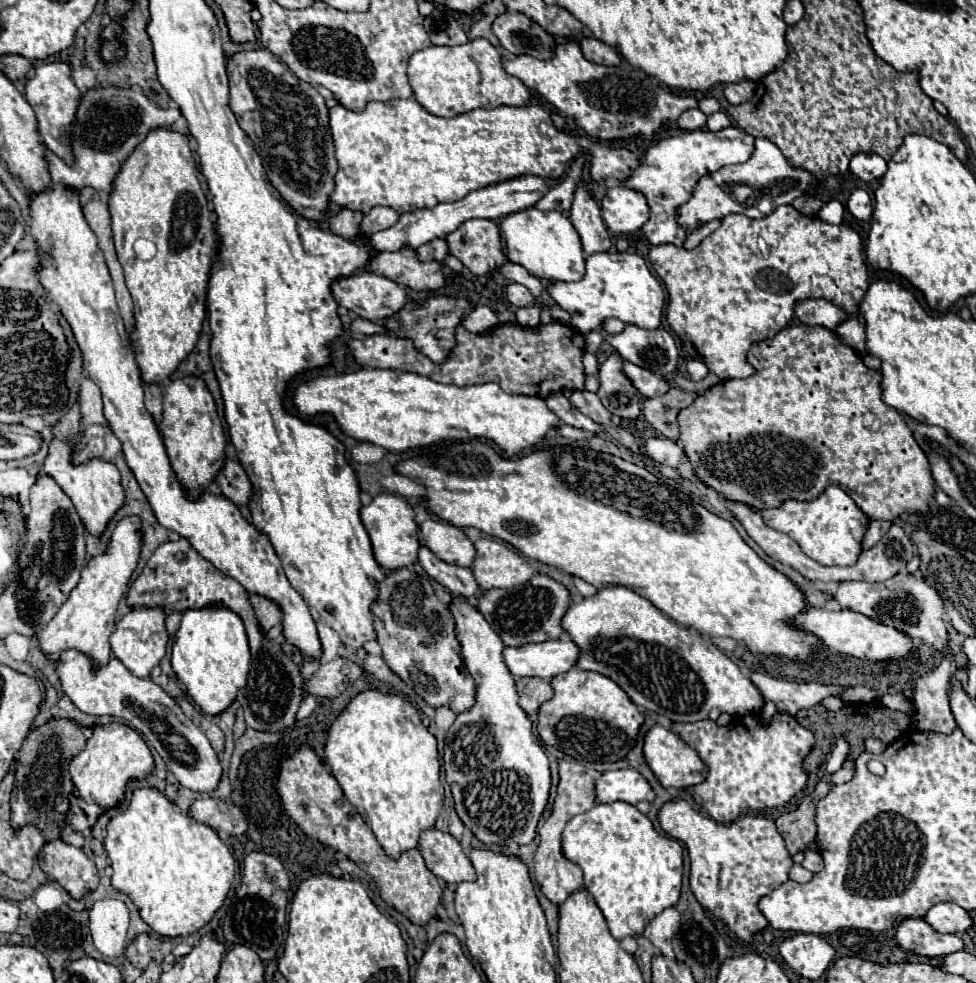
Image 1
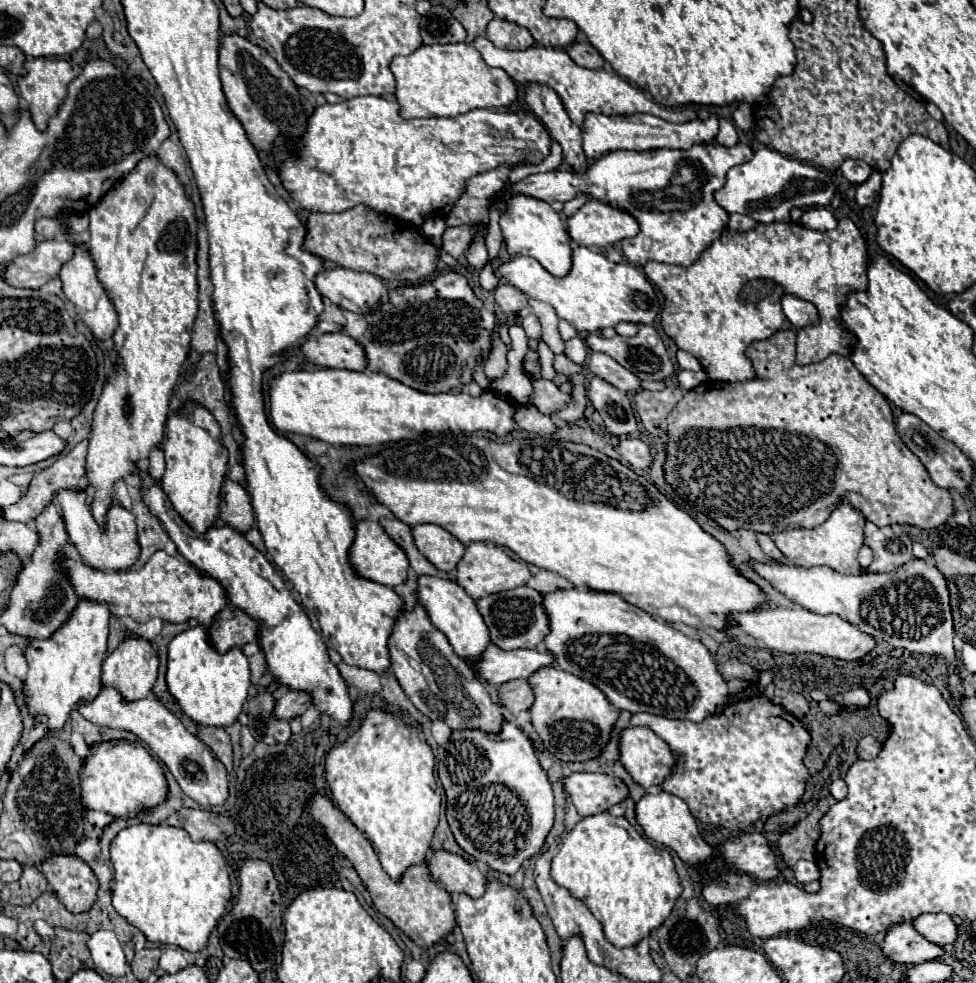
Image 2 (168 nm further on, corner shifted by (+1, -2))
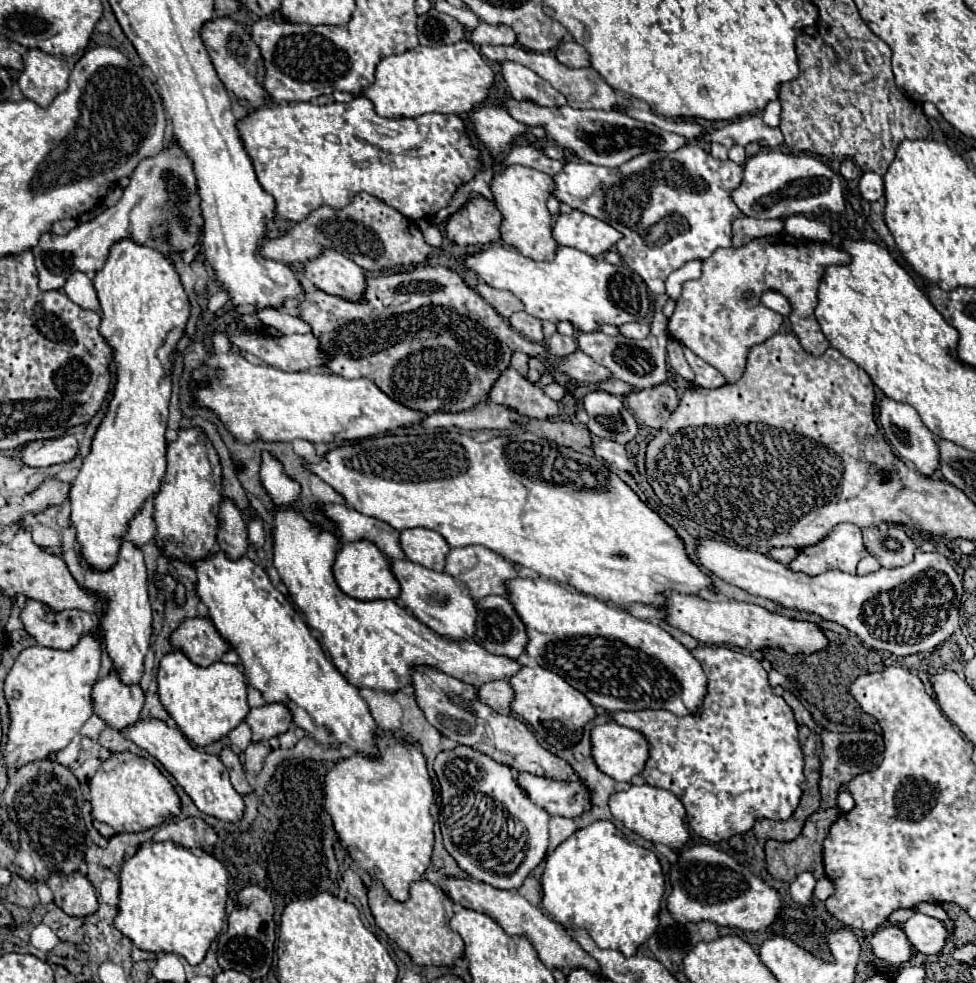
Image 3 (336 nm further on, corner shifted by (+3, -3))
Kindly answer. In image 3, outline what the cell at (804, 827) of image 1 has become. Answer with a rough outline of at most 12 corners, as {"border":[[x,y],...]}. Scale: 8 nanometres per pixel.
{"border":[[818,810],[792,842],[768,840],[766,866],[776,880],[802,872],[824,878],[822,842],[840,816]]}

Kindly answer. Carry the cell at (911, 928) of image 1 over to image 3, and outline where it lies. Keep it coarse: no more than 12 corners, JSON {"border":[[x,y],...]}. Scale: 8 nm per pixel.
{"border":[[898,926],[878,928],[870,940],[876,958],[894,966],[914,948]]}

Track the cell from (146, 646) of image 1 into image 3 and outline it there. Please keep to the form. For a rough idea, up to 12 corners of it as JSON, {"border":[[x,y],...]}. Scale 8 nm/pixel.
{"border":[[116,672],[92,688],[94,714],[112,730],[140,718],[144,694]]}

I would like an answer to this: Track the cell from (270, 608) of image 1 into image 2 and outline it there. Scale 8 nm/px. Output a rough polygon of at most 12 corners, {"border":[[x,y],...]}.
{"border":[[226,607],[210,625],[218,653],[258,641],[260,621]]}

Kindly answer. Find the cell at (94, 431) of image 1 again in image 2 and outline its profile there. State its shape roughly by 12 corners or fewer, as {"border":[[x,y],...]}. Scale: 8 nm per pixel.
{"border":[[88,439],[36,473],[26,495],[4,507],[6,519],[28,523],[58,489],[86,475]]}

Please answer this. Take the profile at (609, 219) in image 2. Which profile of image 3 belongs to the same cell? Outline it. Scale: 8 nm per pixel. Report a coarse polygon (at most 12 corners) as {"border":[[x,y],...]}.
{"border":[[580,210],[560,214],[558,246],[590,256],[610,250],[618,230]]}

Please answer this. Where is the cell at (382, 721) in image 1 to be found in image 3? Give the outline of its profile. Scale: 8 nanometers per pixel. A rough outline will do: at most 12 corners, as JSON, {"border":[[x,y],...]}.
{"border":[[378,742],[326,774],[356,866],[404,902],[430,866],[426,758]]}

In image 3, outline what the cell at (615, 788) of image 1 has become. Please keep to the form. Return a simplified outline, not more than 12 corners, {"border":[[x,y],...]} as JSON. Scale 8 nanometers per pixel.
{"border":[[522,772],[518,786],[550,816],[582,814],[580,780],[556,782]]}

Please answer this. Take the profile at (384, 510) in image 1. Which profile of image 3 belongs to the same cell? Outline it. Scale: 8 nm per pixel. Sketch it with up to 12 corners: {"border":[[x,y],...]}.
{"border":[[368,540],[344,544],[334,578],[356,600],[398,598],[388,558]]}

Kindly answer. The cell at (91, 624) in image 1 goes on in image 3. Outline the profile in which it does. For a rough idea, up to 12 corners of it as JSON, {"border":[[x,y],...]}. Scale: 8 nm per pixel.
{"border":[[100,642],[20,652],[4,766],[52,758],[94,712]]}

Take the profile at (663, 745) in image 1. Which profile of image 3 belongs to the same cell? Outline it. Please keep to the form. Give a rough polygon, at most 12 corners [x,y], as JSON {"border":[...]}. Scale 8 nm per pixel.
{"border":[[606,722],[590,730],[604,774],[630,782],[648,758],[636,730]]}

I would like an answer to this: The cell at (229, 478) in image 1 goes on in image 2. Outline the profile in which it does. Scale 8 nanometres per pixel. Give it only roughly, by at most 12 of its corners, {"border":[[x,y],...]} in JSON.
{"border":[[224,479],[220,519],[238,531],[254,525],[246,489]]}

